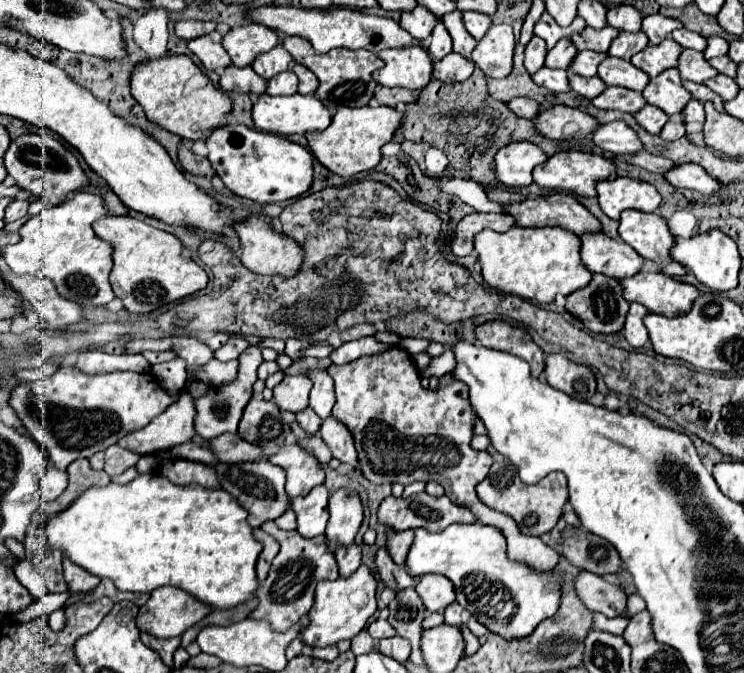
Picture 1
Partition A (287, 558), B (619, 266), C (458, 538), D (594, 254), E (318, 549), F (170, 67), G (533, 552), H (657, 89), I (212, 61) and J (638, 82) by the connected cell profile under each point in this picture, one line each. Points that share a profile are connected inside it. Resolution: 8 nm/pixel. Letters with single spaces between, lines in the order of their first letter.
A E
B D
C
F
G
H
I
J

